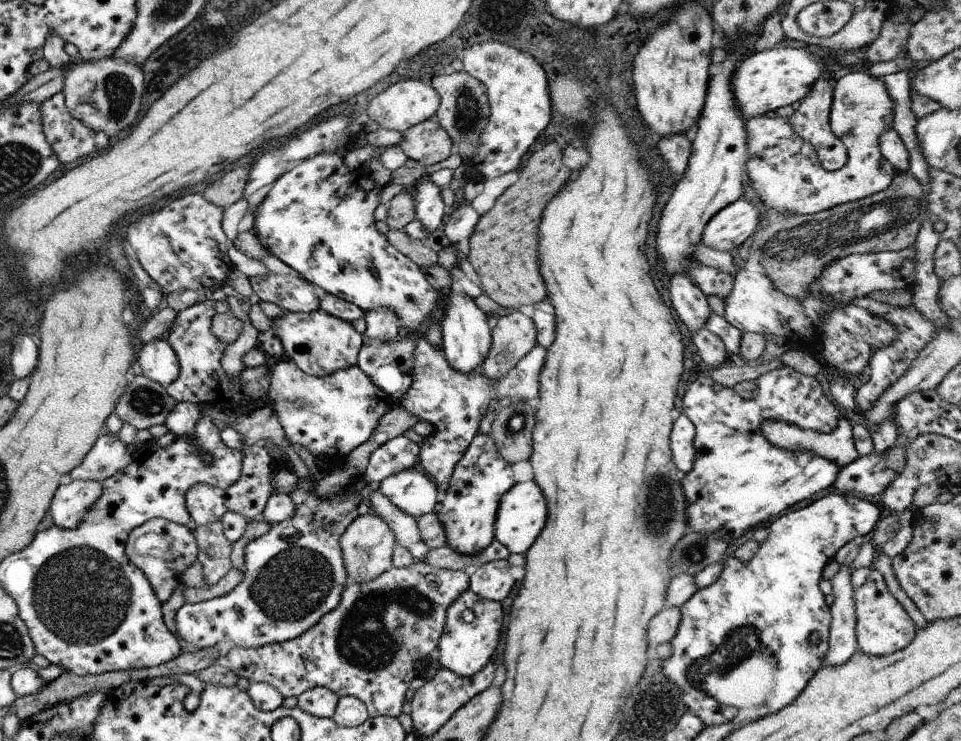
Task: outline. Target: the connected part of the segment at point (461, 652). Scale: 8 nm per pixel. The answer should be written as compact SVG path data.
M468 589L460 594L446 613L446 624L438 648L436 658L443 668L452 670L458 676L474 676L482 670L495 656L498 645L498 636L502 630L502 604L480 598Z

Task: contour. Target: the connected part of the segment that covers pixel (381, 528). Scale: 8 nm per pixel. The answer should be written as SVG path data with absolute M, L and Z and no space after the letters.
M376 513L360 515L339 538L344 568L348 573L348 580L356 584L366 584L376 580L380 574L393 567L392 557L395 547L398 545L394 532L388 528L388 524Z

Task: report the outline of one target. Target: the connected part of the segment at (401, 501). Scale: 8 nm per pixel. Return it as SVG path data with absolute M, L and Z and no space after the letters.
M420 467L408 468L398 474L392 474L380 481L380 492L390 499L402 512L420 518L422 515L434 513L434 506L440 501L437 497L437 484Z

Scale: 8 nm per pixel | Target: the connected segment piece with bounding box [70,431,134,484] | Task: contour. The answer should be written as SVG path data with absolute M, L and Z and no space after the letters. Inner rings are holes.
M103 431L84 460L70 473L73 480L96 481L103 484L133 461L133 455L127 451L122 439Z

